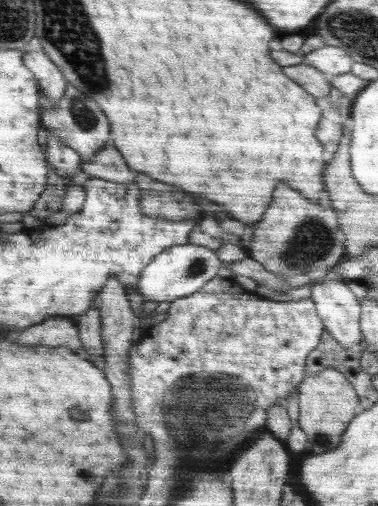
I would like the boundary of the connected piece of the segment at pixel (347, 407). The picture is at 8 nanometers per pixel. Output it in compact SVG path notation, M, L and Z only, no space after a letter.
M325 369L315 375L306 376L297 388L299 396L299 428L307 436L307 450L313 455L334 450L347 426L355 419L355 408L359 404L354 385L341 371Z

